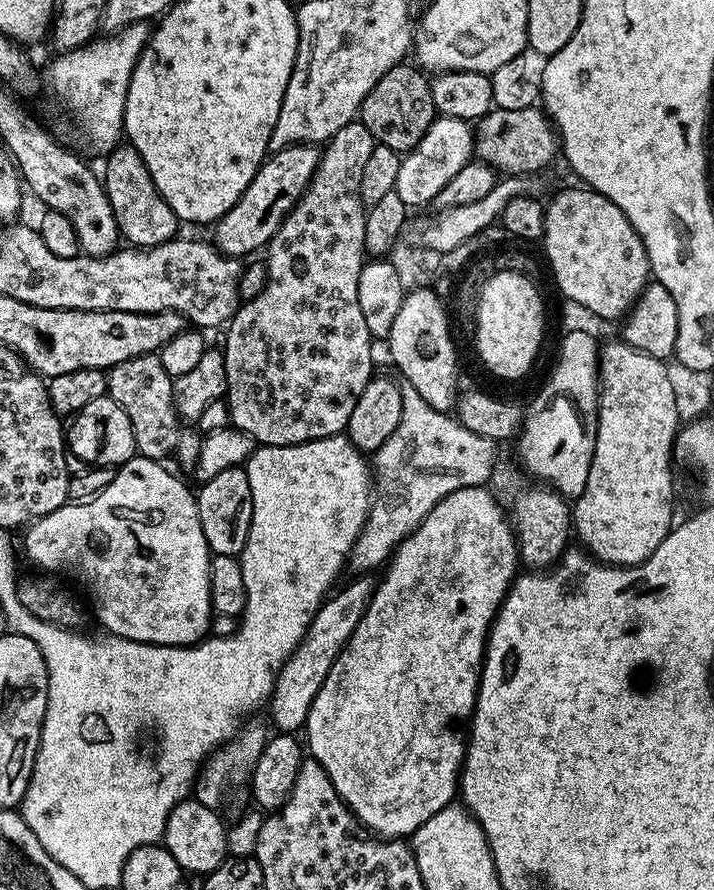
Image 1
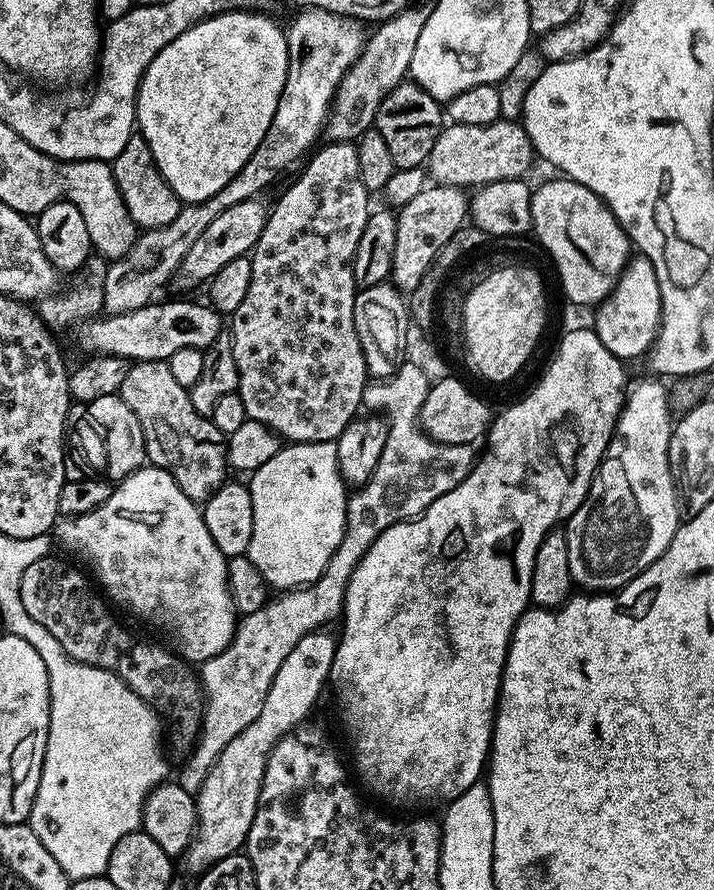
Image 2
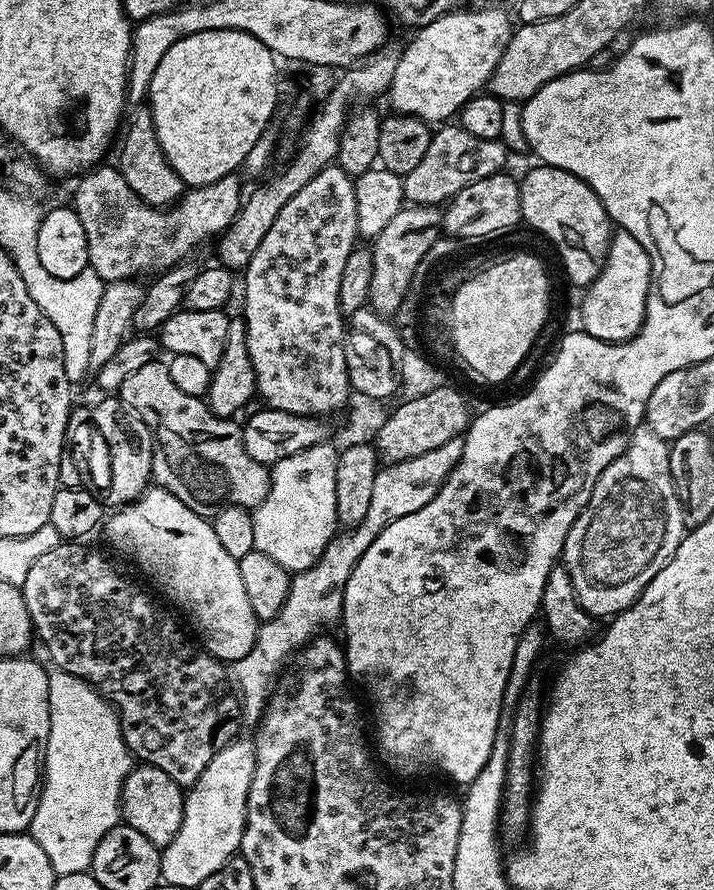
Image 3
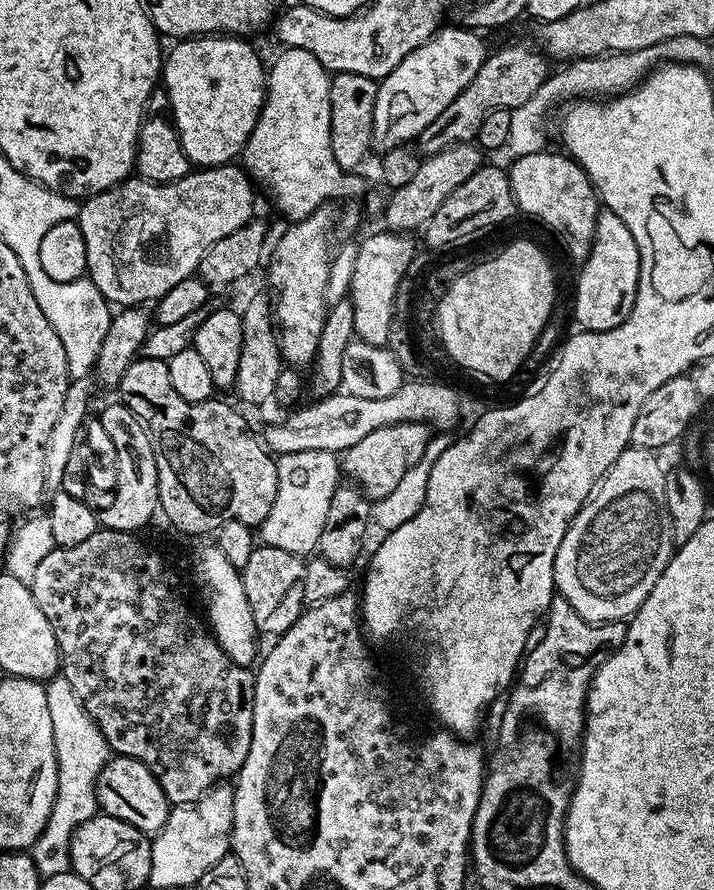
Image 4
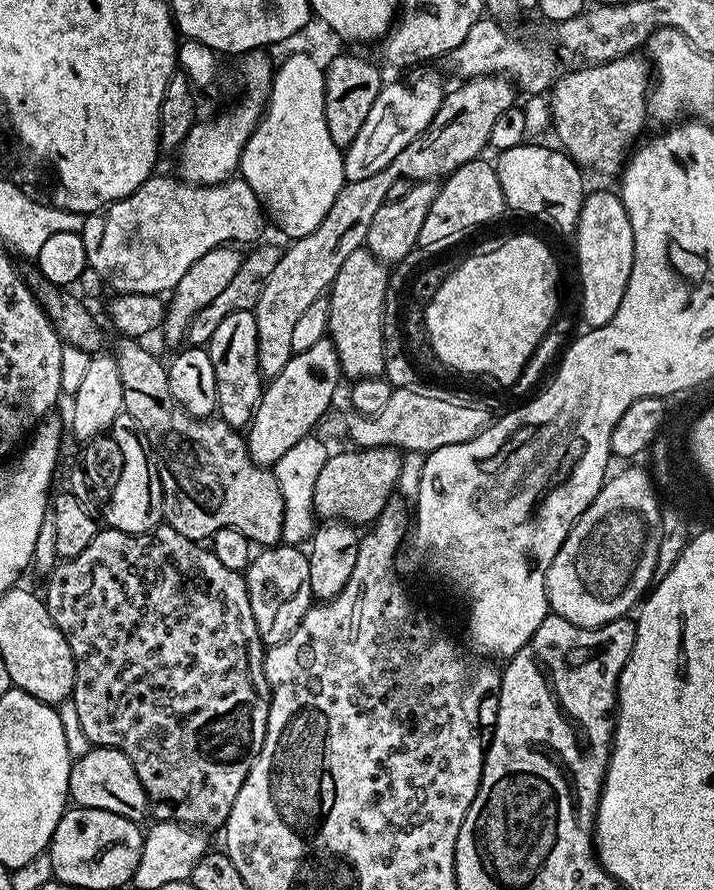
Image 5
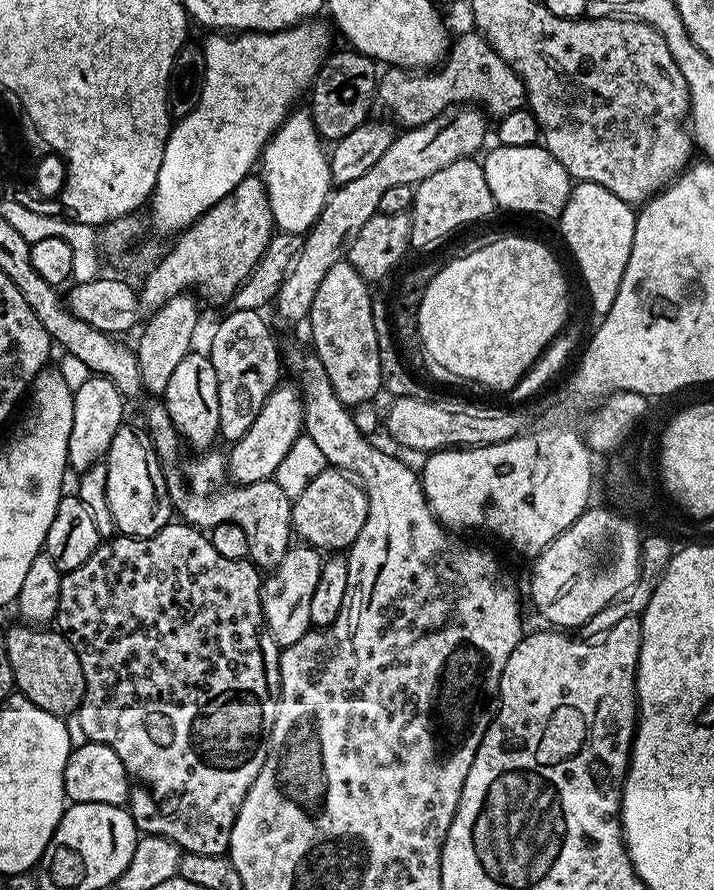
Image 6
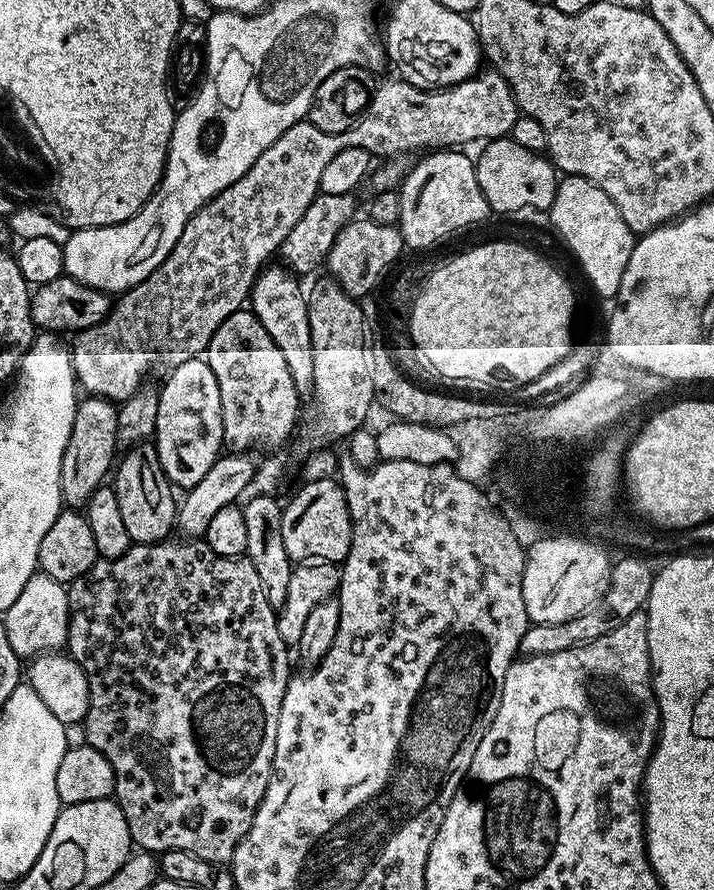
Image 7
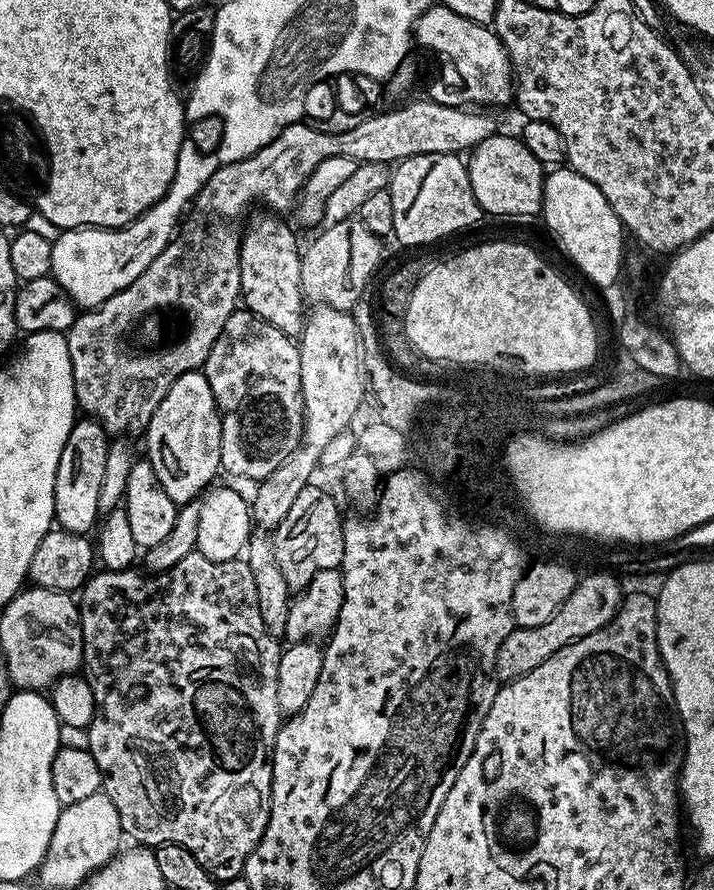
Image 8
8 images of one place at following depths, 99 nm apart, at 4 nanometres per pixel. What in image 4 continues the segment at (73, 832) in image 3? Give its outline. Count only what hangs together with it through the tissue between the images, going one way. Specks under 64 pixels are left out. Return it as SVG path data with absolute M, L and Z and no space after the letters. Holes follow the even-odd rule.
M57 674L46 684L46 707L50 709L50 722L54 725L54 750L58 762L58 790L50 818L42 834L33 842L30 852L36 869L51 874L65 871L72 859L68 851L77 826L97 815L96 779L107 766L110 749L102 730L86 714L78 694L72 693L70 682Z

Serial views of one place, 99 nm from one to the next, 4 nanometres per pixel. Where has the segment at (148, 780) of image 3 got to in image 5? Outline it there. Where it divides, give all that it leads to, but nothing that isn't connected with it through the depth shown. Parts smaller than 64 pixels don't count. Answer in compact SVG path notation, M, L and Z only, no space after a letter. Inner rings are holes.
M92 746L89 747L88 751L82 752L79 756L75 757L72 761L72 769L68 779L68 795L75 807L106 810L110 814L118 814L127 820L143 821L143 816L147 817L150 812L148 795L138 778L138 774L134 770L134 766L130 762L130 758L126 758L126 754L122 754L122 750L117 748Z

